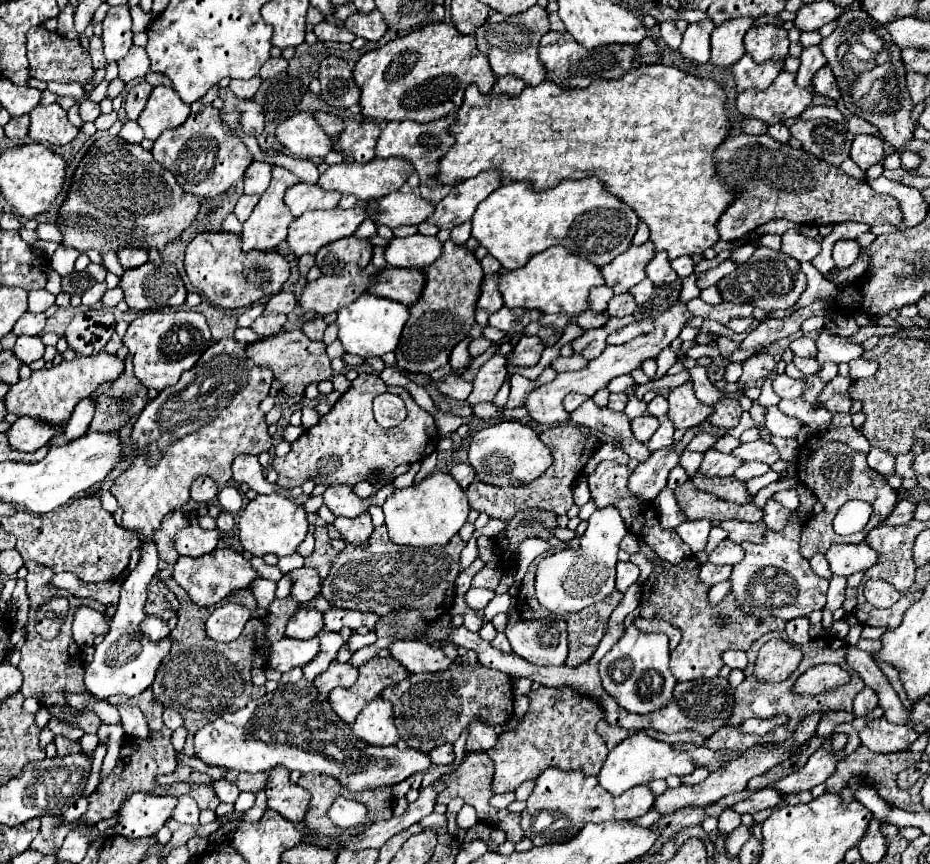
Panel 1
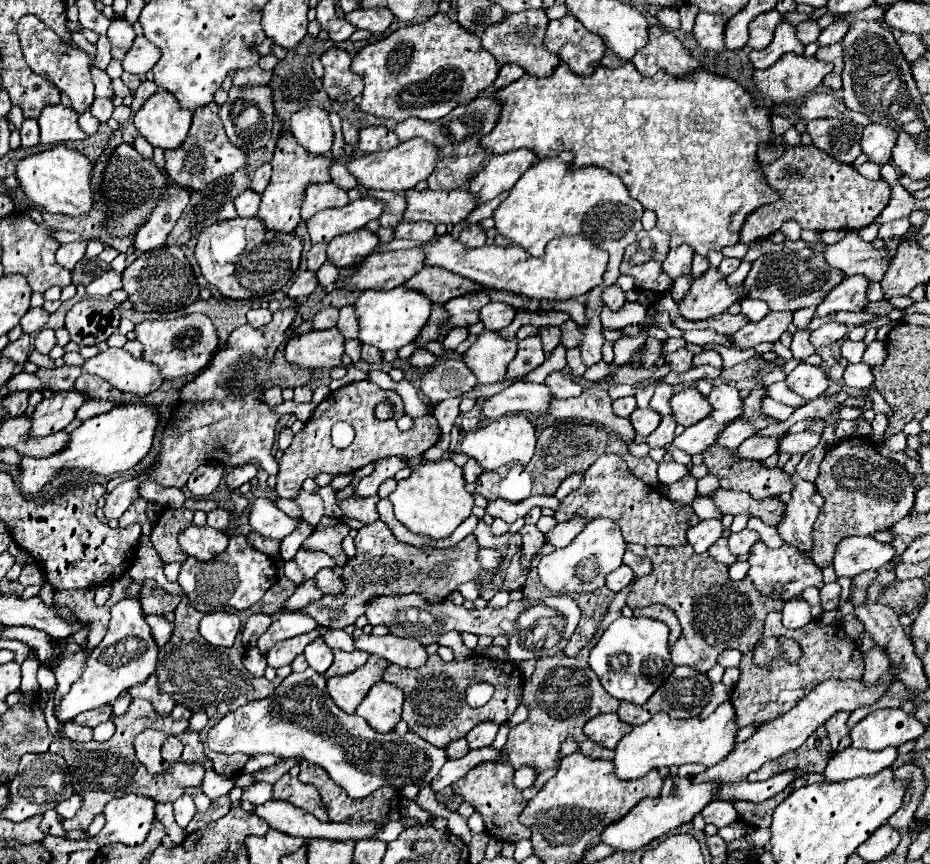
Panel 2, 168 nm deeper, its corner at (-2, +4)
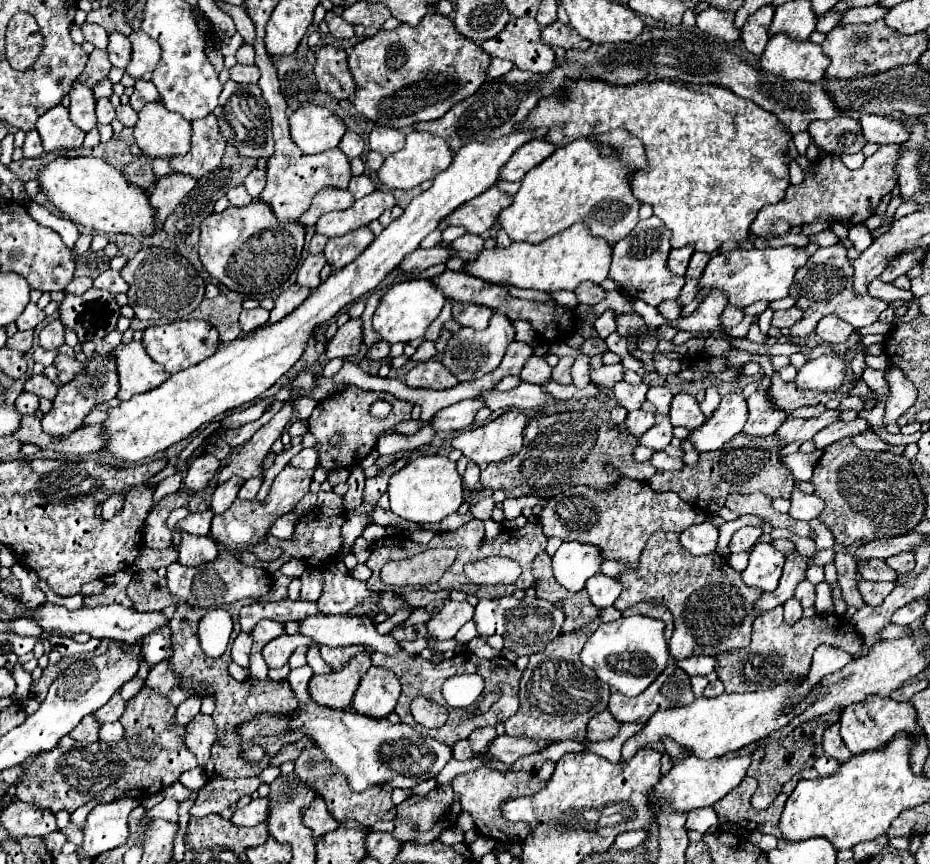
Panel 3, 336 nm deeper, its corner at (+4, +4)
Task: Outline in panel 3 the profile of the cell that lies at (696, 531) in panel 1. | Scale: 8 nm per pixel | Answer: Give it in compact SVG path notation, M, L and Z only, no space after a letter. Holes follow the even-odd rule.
M702 522L692 528L686 528L680 534L682 548L692 556L712 554L716 550L716 542L718 542L718 528L710 522Z

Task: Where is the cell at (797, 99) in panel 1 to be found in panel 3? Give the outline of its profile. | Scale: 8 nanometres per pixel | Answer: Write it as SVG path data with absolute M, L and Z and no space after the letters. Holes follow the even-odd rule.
M778 34L768 40L768 46L760 56L760 64L766 74L782 76L784 80L822 82L830 58L822 54L818 44L808 40L794 42L786 34Z

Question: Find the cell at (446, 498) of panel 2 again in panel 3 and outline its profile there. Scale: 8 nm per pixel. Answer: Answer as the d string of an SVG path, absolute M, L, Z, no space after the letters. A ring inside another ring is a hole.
M438 454L414 458L400 472L396 472L388 484L390 510L416 524L440 524L446 516L458 510L462 504L462 492L462 478L456 470L456 464Z

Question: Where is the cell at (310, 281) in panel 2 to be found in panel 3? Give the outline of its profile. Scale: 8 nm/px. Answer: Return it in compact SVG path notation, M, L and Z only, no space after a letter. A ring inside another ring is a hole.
M308 256L302 262L302 268L300 268L298 278L296 278L296 284L316 288L320 284L320 270L322 270L324 264L326 264L324 256Z

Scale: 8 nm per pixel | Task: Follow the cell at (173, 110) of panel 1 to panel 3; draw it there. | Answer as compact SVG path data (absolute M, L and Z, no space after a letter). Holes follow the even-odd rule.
M150 102L138 112L134 140L150 158L170 158L190 150L192 126L176 112L168 112L162 102Z

